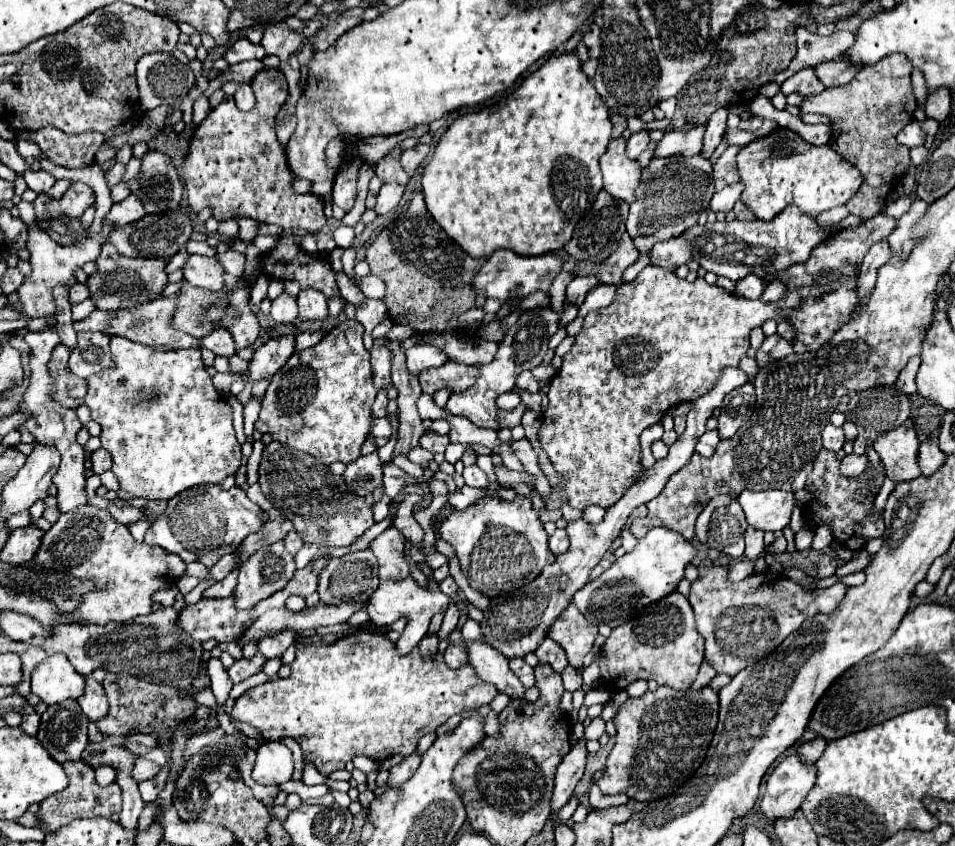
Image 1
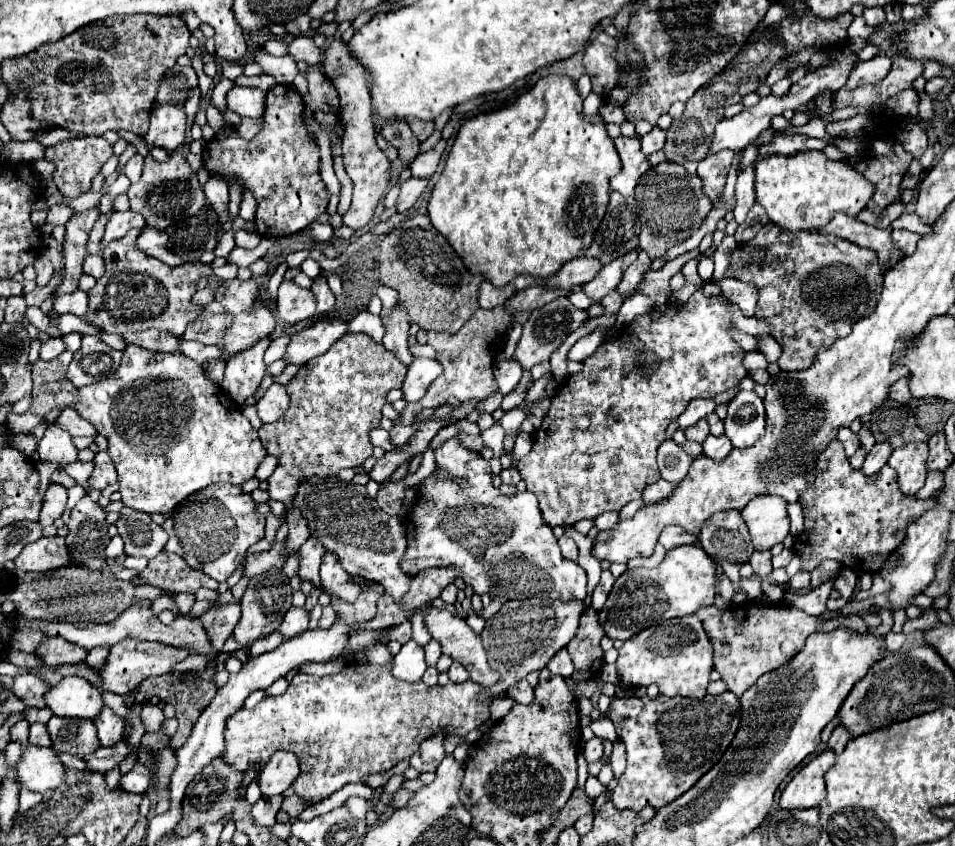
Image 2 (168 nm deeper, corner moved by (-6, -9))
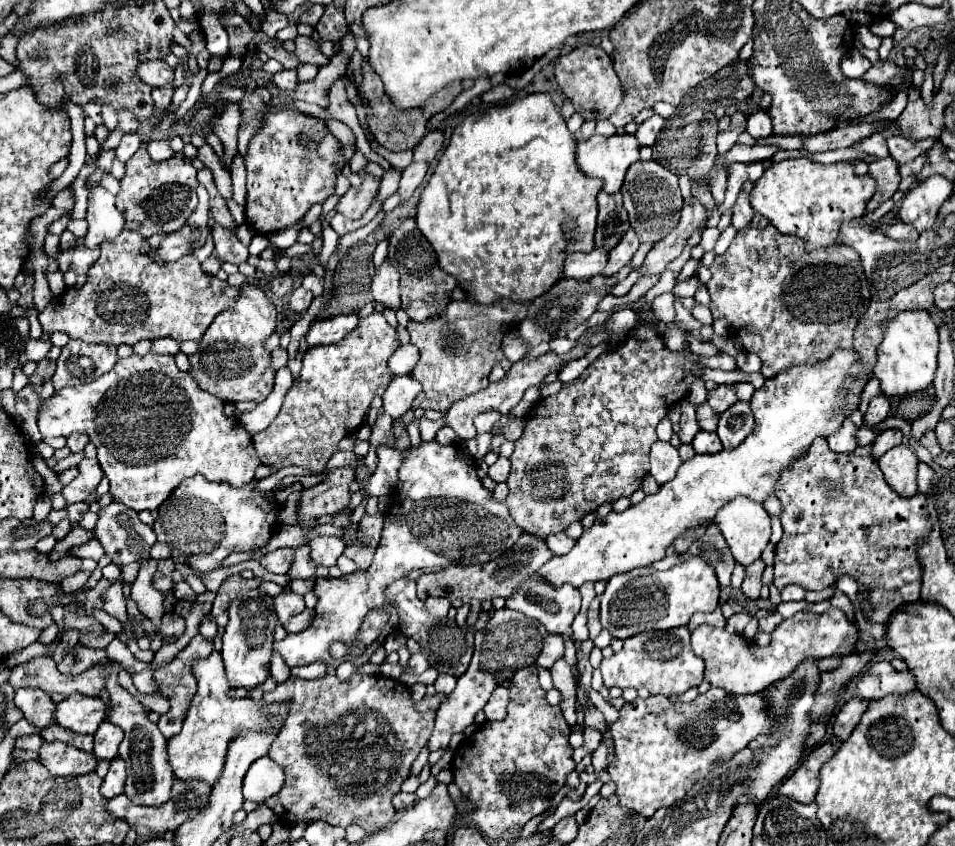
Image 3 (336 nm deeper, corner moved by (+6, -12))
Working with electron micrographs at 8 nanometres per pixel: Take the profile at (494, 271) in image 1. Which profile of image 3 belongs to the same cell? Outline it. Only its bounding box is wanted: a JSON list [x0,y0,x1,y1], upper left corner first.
[563,249,607,279]

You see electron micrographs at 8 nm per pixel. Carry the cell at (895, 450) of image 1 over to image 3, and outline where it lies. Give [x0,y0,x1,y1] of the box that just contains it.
[877,445,917,497]

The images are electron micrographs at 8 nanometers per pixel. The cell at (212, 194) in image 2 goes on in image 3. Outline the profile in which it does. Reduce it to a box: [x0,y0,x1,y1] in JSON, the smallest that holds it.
[211,223,249,265]

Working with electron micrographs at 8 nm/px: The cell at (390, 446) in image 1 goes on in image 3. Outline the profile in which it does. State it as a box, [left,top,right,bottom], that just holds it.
[407,299,527,409]

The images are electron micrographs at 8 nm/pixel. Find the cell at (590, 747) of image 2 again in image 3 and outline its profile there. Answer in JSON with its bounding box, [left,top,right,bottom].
[583,727,601,751]

